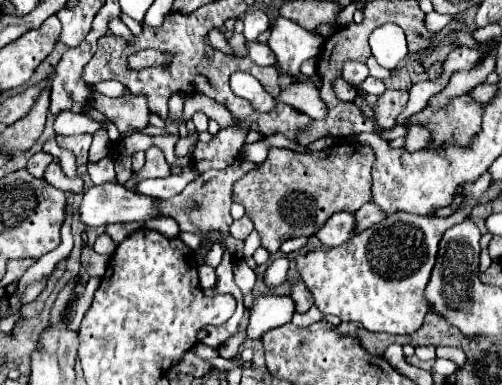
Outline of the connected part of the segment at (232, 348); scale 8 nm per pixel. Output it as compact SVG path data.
M244 320L242 322L242 326L240 326L240 330L238 330L238 334L236 336L232 336L230 340L226 340L220 348L218 348L218 354L222 356L222 358L234 358L236 354L238 354L238 348L240 348L240 344L244 342L244 338L246 338L246 324L248 324L248 320Z

